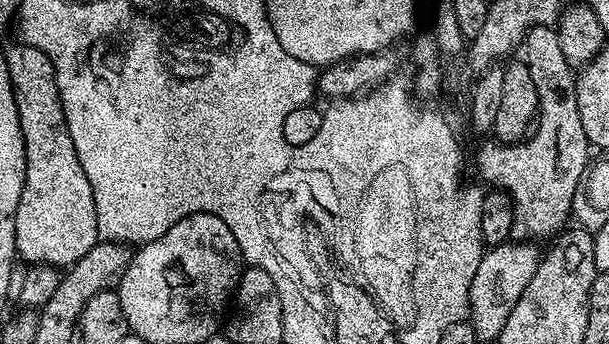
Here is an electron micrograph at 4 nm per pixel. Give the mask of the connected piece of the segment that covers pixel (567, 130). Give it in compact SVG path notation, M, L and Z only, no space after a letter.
M549 25L531 27L523 36L523 47L524 43L523 62L537 90L539 133L525 151L505 151L508 143L487 139L477 151L477 171L482 184L490 183L490 188L508 195L513 217L512 238L542 241L556 236L570 222L573 198L591 161L591 144L579 118L575 68L563 57L556 30Z

